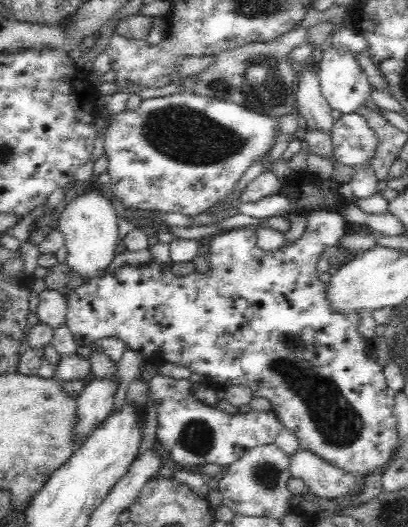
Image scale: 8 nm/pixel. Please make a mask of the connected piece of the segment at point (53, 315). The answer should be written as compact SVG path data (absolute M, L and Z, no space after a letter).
M38 284L39 289L39 306L36 314L38 315L38 321L43 322L43 324L47 324L49 328L57 329L66 323L68 307L65 303L65 296L61 294L61 291L56 291L55 289L43 289L40 288L40 284Z

